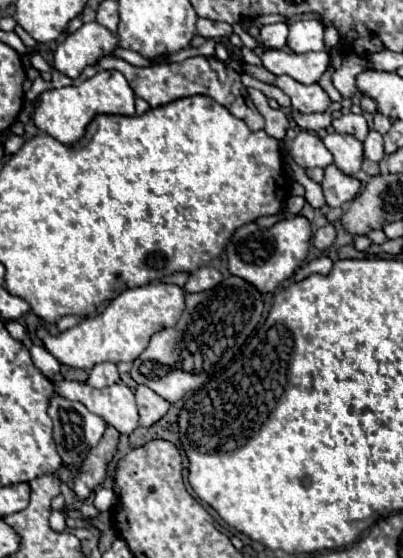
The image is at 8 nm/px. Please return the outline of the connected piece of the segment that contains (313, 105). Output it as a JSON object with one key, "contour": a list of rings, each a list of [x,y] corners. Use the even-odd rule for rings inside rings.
{"contour":[[[277,76],[275,84],[289,96],[291,108],[297,112],[325,112],[331,104],[331,98],[319,84],[299,84],[291,76]]]}

